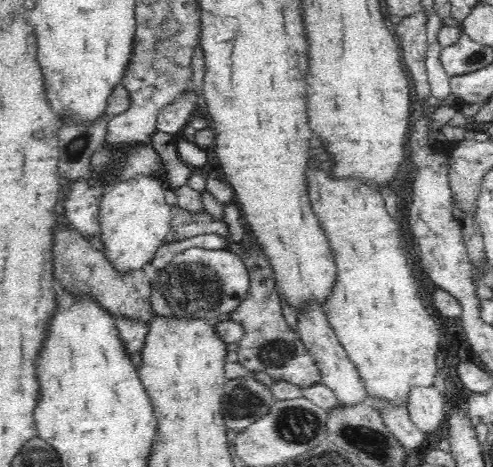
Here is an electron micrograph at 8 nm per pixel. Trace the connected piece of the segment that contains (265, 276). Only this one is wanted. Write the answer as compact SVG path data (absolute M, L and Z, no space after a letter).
M231 243L227 249L245 263L250 279L245 299L230 312L229 321L237 322L242 329L242 337L237 341L238 348L235 350L238 353L237 361L249 375L265 371L273 381L293 383L303 389L321 383L319 366L307 351L298 332L285 322L285 317L281 314L281 302L274 289L274 279L266 260L257 251L243 253L243 247L239 243Z

